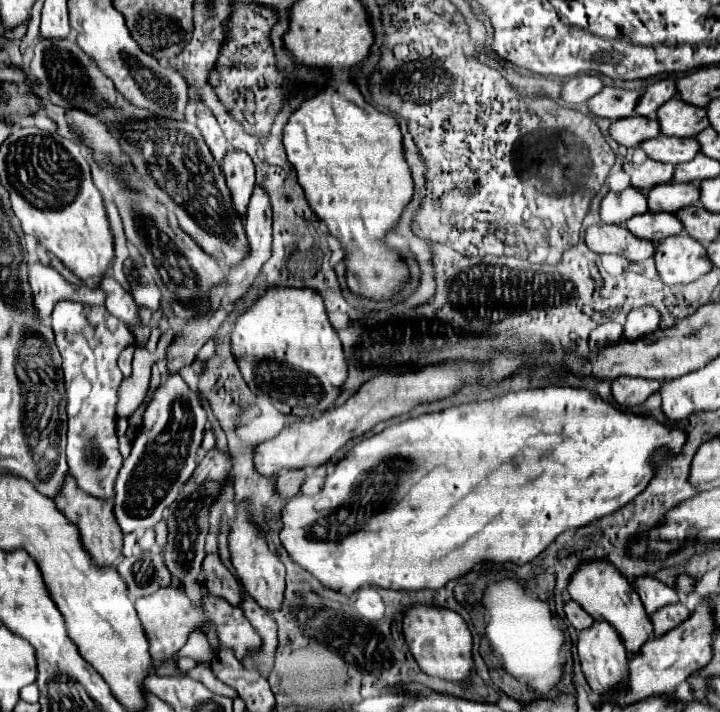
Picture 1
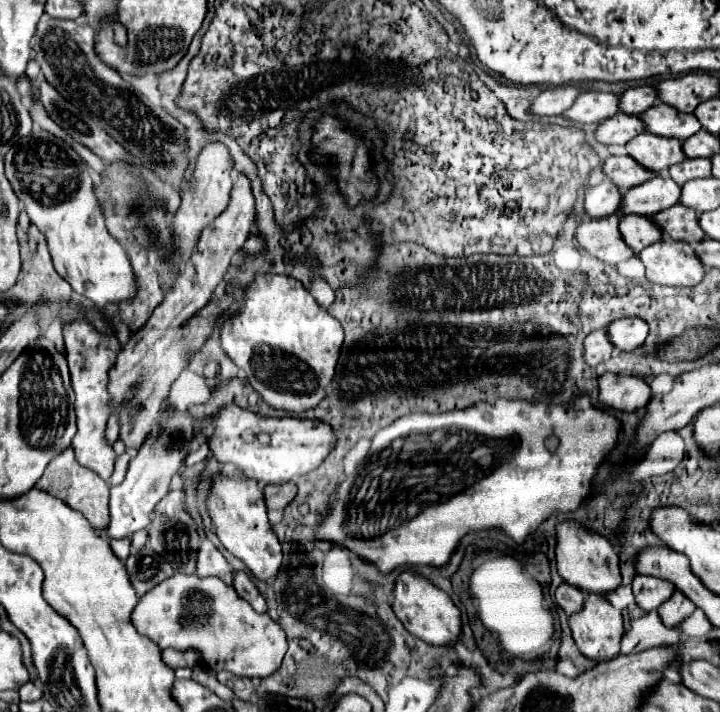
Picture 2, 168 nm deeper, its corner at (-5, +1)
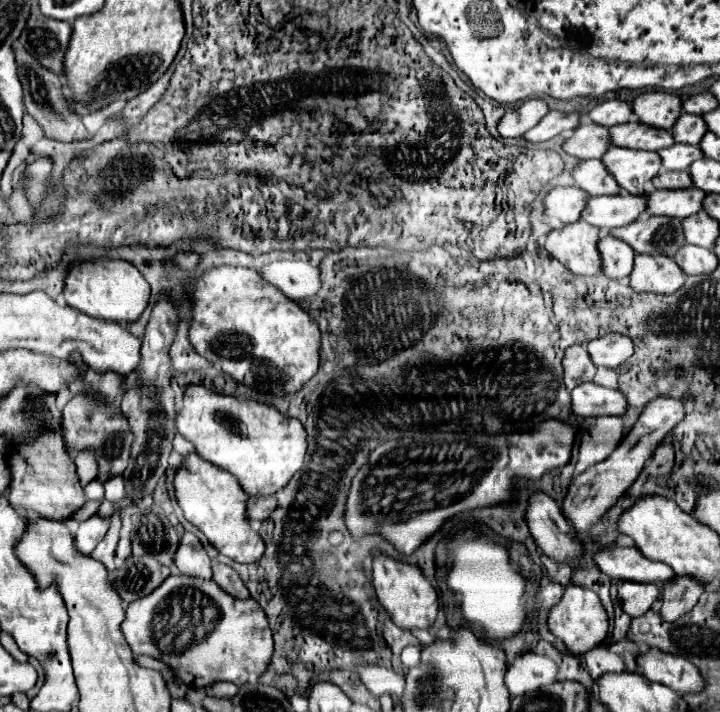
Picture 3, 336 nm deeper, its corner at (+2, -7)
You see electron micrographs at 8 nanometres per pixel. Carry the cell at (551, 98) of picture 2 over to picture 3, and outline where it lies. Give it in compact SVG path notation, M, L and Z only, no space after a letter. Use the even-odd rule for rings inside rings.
M526 100L518 108L508 108L496 130L502 138L520 138L528 128L536 126L546 112L548 106L544 100Z

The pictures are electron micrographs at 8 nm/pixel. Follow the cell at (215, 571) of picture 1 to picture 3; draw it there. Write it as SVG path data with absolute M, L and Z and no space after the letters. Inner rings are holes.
M184 532L184 536L180 538L178 550L174 554L174 566L182 574L188 574L188 576L212 578L210 558L208 558L202 542L190 532Z

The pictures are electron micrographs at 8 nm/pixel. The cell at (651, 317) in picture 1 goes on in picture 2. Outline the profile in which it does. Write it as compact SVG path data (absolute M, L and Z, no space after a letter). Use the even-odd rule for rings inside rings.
M625 316L625 318L613 320L609 324L607 332L609 332L611 342L619 350L635 350L645 342L645 338L649 334L649 324L643 318Z

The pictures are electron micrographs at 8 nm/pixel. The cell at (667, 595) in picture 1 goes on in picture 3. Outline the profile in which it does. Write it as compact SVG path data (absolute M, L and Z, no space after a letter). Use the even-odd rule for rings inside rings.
M624 580L622 586L618 588L618 598L622 602L622 610L636 618L642 616L650 610L652 602L658 596L658 588L656 584L640 584L640 582L628 582Z

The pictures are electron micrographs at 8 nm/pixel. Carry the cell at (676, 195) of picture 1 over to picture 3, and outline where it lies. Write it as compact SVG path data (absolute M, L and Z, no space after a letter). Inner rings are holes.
M598 196L588 198L580 220L586 220L600 230L608 230L632 224L640 212L644 212L644 196Z

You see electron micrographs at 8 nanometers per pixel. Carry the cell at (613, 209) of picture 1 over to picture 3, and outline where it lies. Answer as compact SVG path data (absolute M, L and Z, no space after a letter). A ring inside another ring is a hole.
M556 186L544 198L544 214L558 218L562 222L576 222L580 220L580 212L584 210L588 196L580 192L576 186Z

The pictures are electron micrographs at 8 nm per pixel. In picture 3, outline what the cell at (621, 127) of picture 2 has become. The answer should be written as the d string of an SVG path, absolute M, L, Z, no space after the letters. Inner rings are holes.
M582 120L570 138L564 140L562 150L580 160L600 158L610 148L608 130L600 128L600 124L592 124L590 120Z

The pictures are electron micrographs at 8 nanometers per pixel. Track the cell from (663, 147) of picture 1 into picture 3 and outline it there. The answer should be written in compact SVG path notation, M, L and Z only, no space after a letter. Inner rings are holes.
M610 148L602 156L604 168L614 176L618 186L628 194L642 194L646 182L650 182L660 170L660 156L646 150Z

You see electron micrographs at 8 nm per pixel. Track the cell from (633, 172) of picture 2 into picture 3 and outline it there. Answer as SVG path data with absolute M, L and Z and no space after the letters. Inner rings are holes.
M582 160L570 170L570 174L576 186L590 196L612 196L620 192L620 186L612 176L608 176L608 172L604 172L600 160Z

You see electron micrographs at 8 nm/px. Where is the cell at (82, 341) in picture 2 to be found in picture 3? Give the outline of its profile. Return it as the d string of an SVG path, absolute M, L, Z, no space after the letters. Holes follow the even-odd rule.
M92 480L86 488L84 488L84 494L86 494L86 500L104 500L104 486L102 484L96 484L96 480Z

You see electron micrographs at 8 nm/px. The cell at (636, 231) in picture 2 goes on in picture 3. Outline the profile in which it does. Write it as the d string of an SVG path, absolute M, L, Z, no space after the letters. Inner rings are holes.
M602 236L598 240L598 252L600 252L600 260L602 260L602 272L608 278L620 280L632 272L634 252L620 238Z

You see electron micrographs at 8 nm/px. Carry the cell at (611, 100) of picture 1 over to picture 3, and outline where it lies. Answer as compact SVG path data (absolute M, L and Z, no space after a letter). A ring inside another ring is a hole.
M548 112L534 128L530 128L528 132L524 132L524 140L526 142L544 142L544 140L550 140L558 134L564 134L564 132L572 132L572 128L576 126L578 122L578 112L572 112L572 114L564 114L564 112Z

